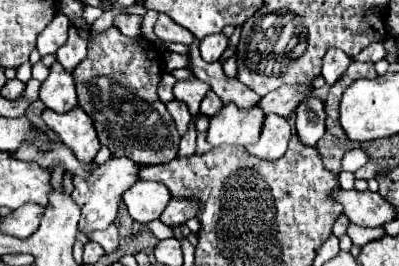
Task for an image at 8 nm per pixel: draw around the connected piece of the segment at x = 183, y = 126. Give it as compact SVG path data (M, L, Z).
M170 100L170 104L166 104L166 108L168 108L168 112L172 114L172 118L174 118L174 122L176 122L178 132L180 132L180 134L184 134L184 132L188 130L190 120L192 120L192 114L188 112L186 104L182 104L182 102L178 102L178 100Z

